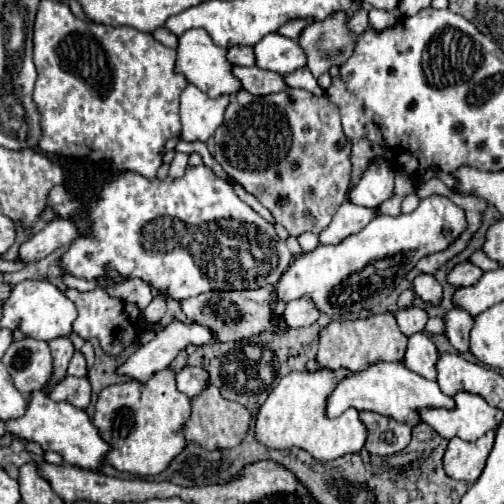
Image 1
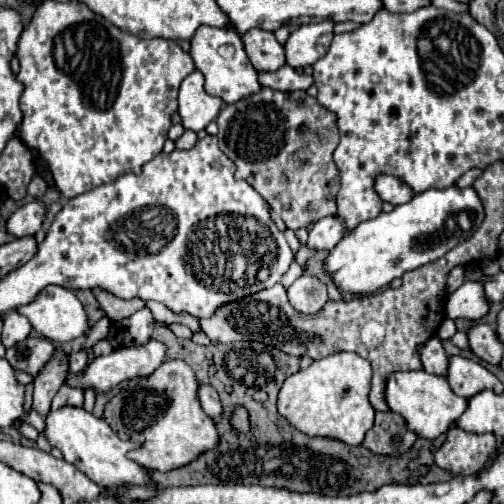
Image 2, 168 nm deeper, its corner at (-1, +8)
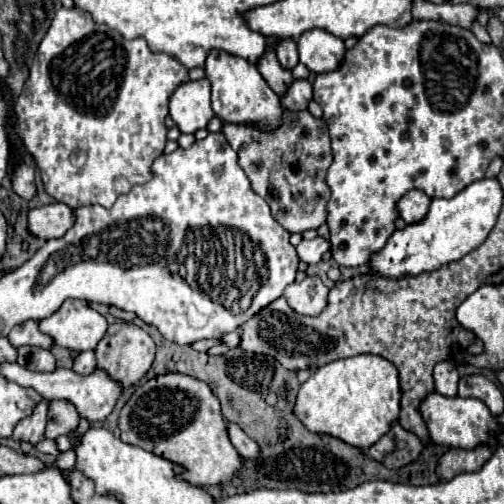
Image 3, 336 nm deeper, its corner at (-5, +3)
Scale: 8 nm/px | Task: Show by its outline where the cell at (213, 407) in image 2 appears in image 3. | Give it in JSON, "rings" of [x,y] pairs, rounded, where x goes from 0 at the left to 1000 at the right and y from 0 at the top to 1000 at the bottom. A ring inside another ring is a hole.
{"rings":[[[458,835],[450,839],[450,863],[454,863],[462,887],[474,895],[478,907],[506,911],[514,903],[514,883],[498,867],[490,867],[470,839],[458,839]]]}

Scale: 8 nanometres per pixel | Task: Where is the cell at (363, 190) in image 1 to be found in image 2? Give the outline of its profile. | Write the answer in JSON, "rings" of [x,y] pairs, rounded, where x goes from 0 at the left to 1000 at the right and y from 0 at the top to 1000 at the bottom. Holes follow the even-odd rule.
{"rings":[[[752,349],[744,361],[744,377],[756,389],[756,397],[764,397],[780,409],[804,405],[823,389],[823,381],[800,357],[792,357],[784,349]]]}

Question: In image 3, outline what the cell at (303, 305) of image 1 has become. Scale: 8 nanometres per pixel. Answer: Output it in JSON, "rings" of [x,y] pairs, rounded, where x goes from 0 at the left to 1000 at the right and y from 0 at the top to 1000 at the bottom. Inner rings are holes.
{"rings":[[[605,550],[601,558],[585,558],[577,562],[562,589],[569,593],[569,601],[597,625],[633,625],[645,609],[649,609],[649,585],[653,573],[645,569],[645,562],[633,550]]]}

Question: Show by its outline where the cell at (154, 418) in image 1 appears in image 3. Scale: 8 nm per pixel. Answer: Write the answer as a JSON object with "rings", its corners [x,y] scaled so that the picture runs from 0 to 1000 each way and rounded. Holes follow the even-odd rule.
{"rings":[[[327,740],[284,760],[276,772],[268,772],[268,780],[256,788],[248,808],[240,812],[236,851],[240,851],[240,871],[248,879],[272,883],[323,911],[335,911],[347,923],[359,923],[363,938],[355,938],[355,950],[391,966],[454,954],[454,946],[462,946],[462,938],[478,923],[478,907],[446,859],[446,827],[438,823],[431,788],[415,772],[415,764],[407,764],[407,756],[387,752],[379,744]]]}

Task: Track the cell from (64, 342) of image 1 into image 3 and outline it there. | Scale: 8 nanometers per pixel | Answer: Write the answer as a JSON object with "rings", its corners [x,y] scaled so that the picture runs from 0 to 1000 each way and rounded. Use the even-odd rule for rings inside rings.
{"rings":[[[85,792],[69,812],[65,823],[58,823],[50,835],[42,835],[34,843],[34,851],[26,855],[26,871],[34,875],[58,875],[62,883],[69,883],[73,875],[81,875],[89,867],[89,843],[93,843],[93,815],[97,815],[97,796]]]}

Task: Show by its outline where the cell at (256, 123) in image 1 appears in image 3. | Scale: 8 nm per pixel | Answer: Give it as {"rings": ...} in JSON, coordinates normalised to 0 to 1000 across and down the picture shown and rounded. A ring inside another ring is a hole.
{"rings":[[[609,216],[601,220],[562,220],[558,248],[542,260],[514,256],[510,248],[466,248],[442,244],[442,268],[450,284],[474,312],[474,327],[494,351],[502,379],[518,387],[542,431],[573,458],[601,462],[609,454],[629,454],[649,438],[649,399],[657,395],[657,375],[645,359],[649,335],[661,319],[657,272],[649,244],[621,232]],[[573,323],[601,323],[605,351],[577,367],[565,351],[565,331]]]}

